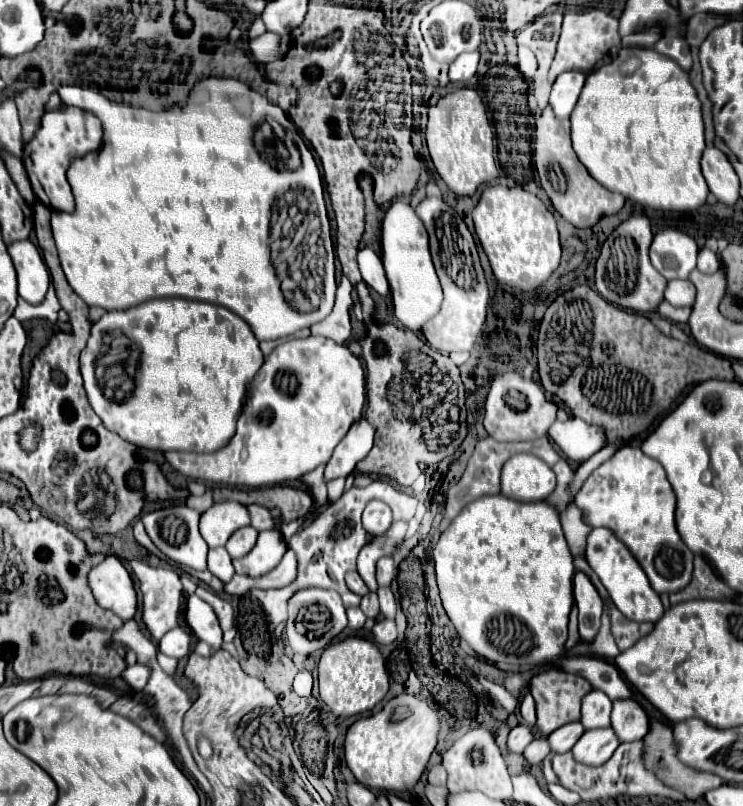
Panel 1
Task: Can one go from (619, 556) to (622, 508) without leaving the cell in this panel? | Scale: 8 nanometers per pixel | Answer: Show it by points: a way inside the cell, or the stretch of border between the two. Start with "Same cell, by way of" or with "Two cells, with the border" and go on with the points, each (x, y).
Two cells, with the border (591, 529), (602, 527), (611, 530), (616, 535), (616, 538), (626, 545), (631, 555), (636, 558), (642, 570), (646, 573), (652, 588), (660, 595)

